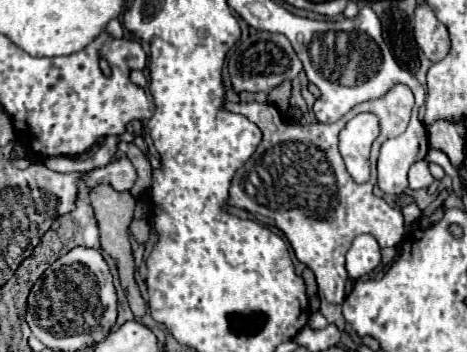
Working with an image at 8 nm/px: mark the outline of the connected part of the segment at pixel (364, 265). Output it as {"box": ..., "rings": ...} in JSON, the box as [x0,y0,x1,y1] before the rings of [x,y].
{"box":[347,234,381,278],"rings":[[[361,234],[353,240],[347,252],[347,272],[351,278],[369,274],[381,262],[381,248],[371,234]]]}

